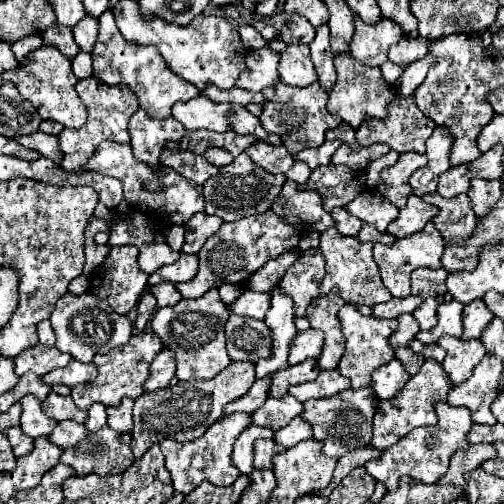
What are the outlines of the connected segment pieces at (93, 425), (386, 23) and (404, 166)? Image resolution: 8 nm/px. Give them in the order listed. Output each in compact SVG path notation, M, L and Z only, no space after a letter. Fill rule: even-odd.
M93 404L89 410L87 410L87 420L85 420L85 428L89 432L97 432L101 426L105 426L107 422L107 414L105 414L105 406L103 404Z
M355 16L355 36L351 40L349 54L367 66L383 66L387 62L389 46L399 42L401 36L401 26L387 18L369 26Z
M407 152L403 156L399 156L395 166L385 168L381 172L381 182L377 186L377 192L381 196L385 196L385 200L395 204L397 208L403 208L407 204L409 194L413 192L411 186L409 186L409 176L415 170L423 168L425 164L427 164L427 156L425 154Z

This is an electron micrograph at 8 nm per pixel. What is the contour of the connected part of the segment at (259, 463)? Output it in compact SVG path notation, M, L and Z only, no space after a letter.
M259 438L259 440L255 440L255 462L253 462L253 466L255 468L271 468L273 464L271 464L271 458L273 458L273 454L277 454L277 452L283 452L285 448L283 446L279 446L275 440L265 440L265 438Z

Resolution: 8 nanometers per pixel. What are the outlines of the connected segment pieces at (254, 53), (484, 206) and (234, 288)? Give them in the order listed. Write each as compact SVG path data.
M267 46L251 50L245 60L245 70L239 74L235 86L249 92L261 92L267 86L275 86L281 82L277 68L279 68L279 52Z
M473 178L471 180L471 188L469 188L469 198L471 198L471 208L473 212L483 218L487 216L487 212L491 212L491 208L495 208L495 204L499 202L501 196L501 182L499 180L481 180L481 178Z
M221 284L219 292L221 292L221 300L229 306L231 300L235 300L235 296L243 292L243 284Z

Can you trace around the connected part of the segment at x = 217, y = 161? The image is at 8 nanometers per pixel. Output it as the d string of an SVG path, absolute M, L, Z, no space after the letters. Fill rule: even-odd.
M209 148L203 156L207 158L207 162L211 162L213 166L219 166L219 168L221 168L221 166L227 166L227 164L233 162L233 156L231 156L229 152L219 150L219 148Z

